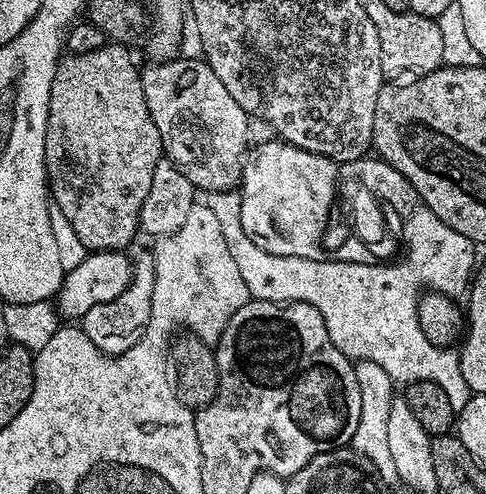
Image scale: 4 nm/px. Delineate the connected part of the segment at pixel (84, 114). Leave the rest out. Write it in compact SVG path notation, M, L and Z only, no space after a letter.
M107 44L96 51L72 54L61 57L54 72L54 84L50 88L50 104L48 105L48 123L46 124L46 140L44 141L44 168L46 181L50 191L50 198L62 210L67 220L70 220L75 235L81 240L88 252L98 250L123 251L135 240L140 230L140 213L142 212L142 200L150 193L150 180L154 180L154 168L162 160L164 149L162 140L158 136L158 128L154 128L154 120L150 116L150 108L146 108L146 94L142 92L140 80L141 67L136 66L132 54L127 45Z

